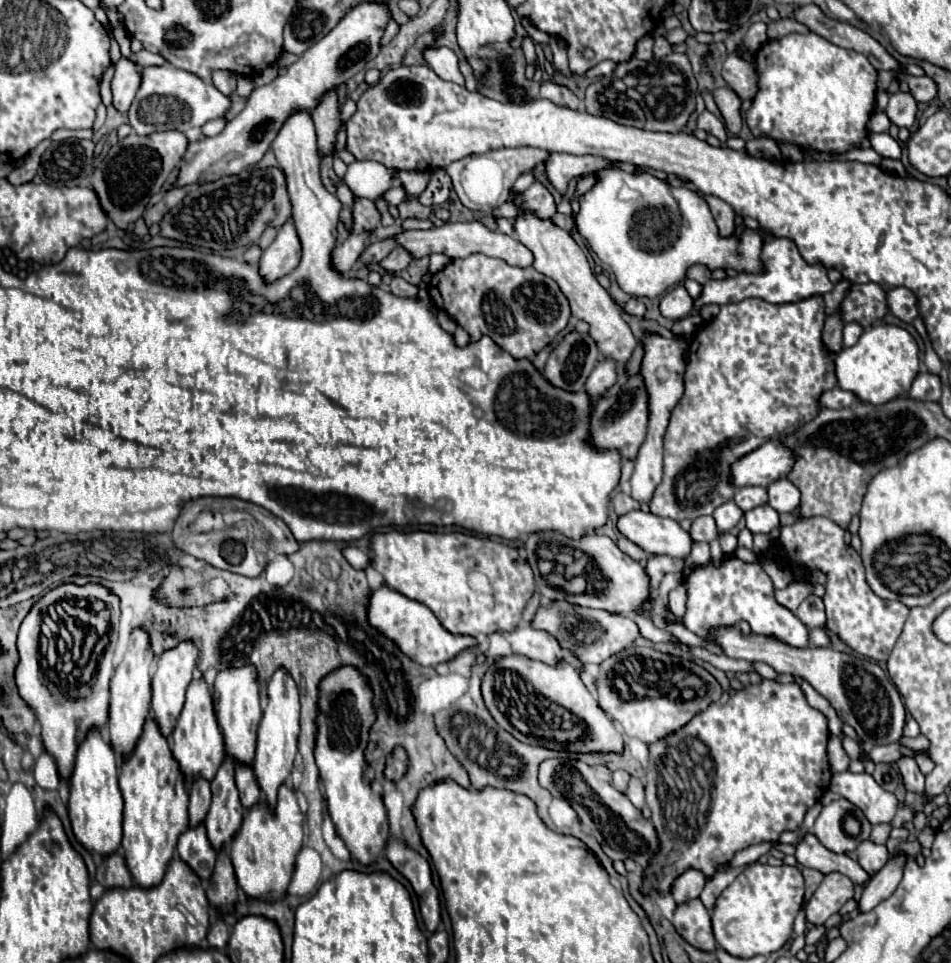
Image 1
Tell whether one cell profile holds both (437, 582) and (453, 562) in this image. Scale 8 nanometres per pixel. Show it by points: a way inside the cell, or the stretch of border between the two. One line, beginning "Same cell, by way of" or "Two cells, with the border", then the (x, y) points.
Same cell, by way of (452, 578)

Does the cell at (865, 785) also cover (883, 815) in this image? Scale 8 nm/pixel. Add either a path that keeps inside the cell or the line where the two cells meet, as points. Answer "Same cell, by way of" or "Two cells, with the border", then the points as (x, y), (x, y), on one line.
Same cell, by way of (873, 800), (876, 805)

